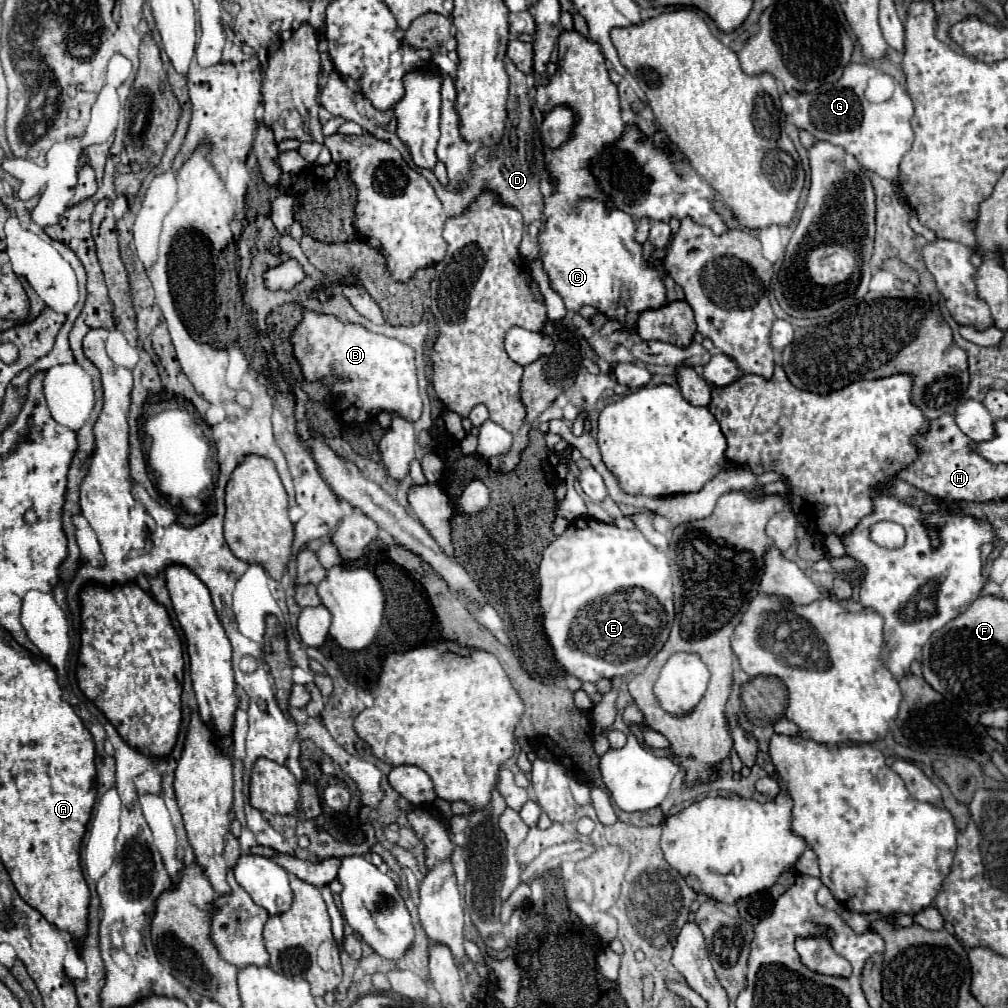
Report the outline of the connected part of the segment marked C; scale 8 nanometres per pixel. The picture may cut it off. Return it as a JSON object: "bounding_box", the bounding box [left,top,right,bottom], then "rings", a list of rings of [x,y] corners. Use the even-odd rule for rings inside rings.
{"bounding_box":[532,31,668,333],"rings":[[[562,31],[558,39],[558,71],[548,79],[546,85],[536,87],[532,115],[536,123],[542,123],[544,115],[550,113],[558,105],[566,105],[576,113],[576,125],[570,133],[570,139],[562,143],[558,149],[550,149],[546,145],[540,147],[546,169],[554,183],[554,193],[544,197],[544,229],[538,233],[538,249],[542,253],[542,265],[550,279],[550,287],[564,299],[568,311],[578,311],[582,305],[592,305],[596,311],[604,313],[608,319],[616,319],[624,325],[622,331],[636,333],[636,323],[640,313],[648,309],[660,309],[668,303],[666,287],[662,271],[648,263],[642,255],[642,245],[634,239],[636,223],[634,219],[616,209],[610,197],[598,187],[598,179],[592,175],[590,165],[600,157],[604,147],[616,143],[626,131],[626,123],[620,117],[620,101],[616,85],[610,81],[604,55],[598,49],[598,43],[580,37],[576,31]]]}

